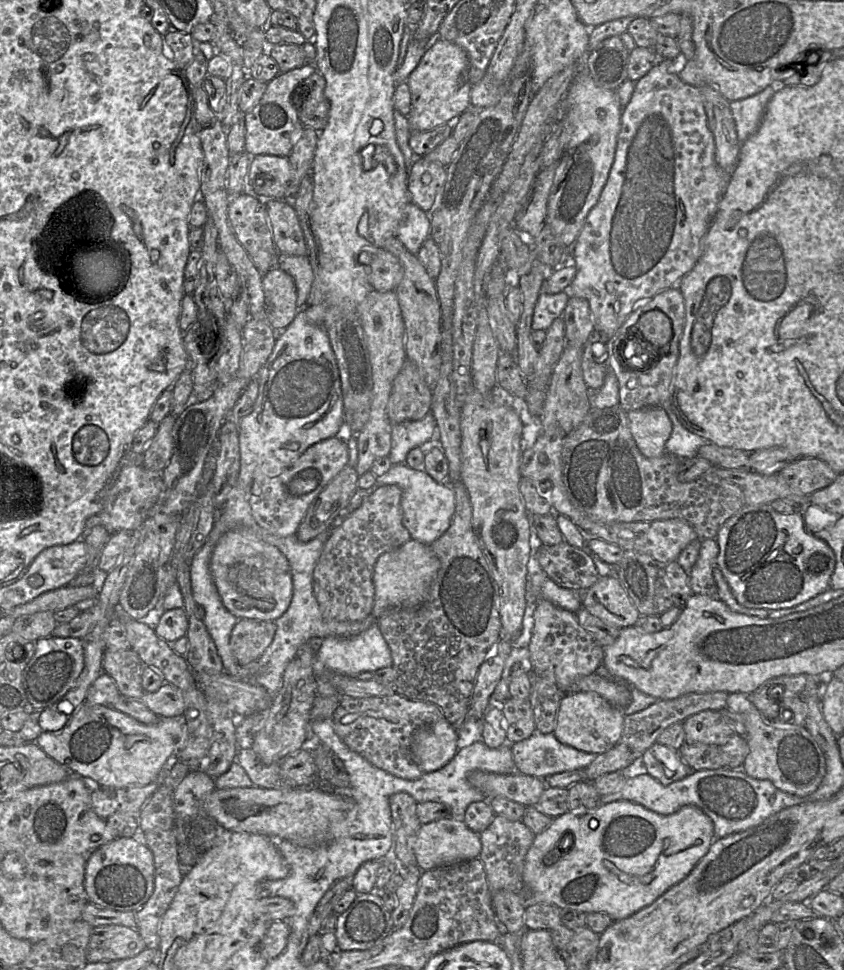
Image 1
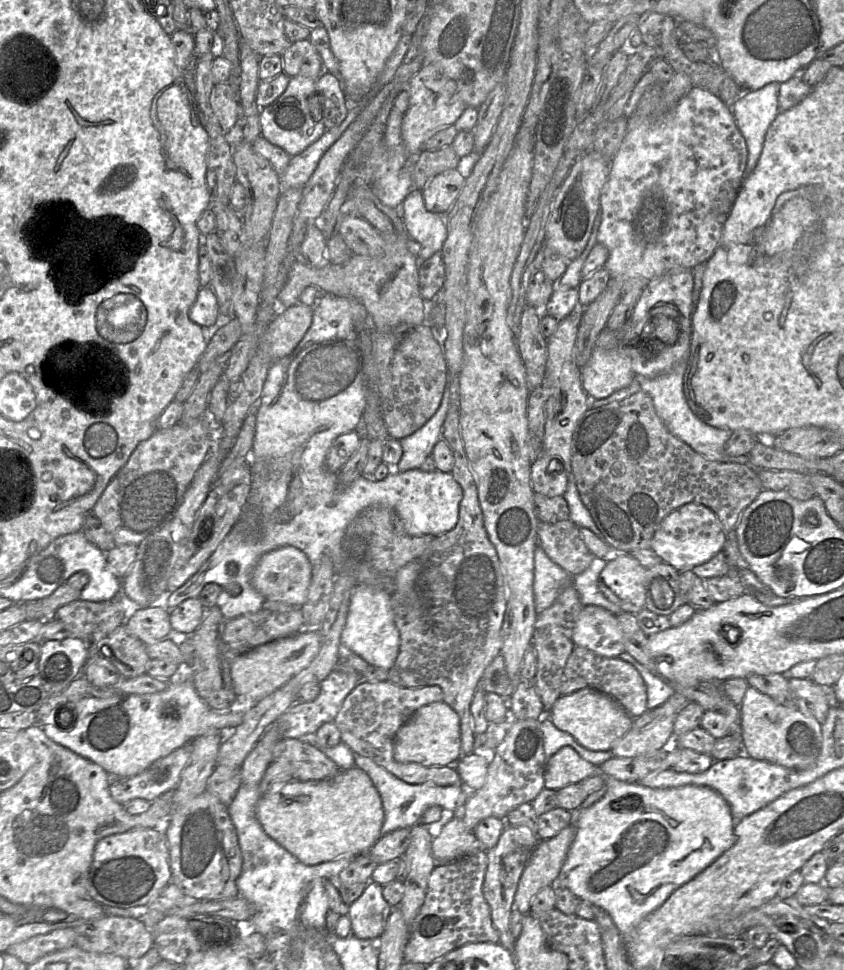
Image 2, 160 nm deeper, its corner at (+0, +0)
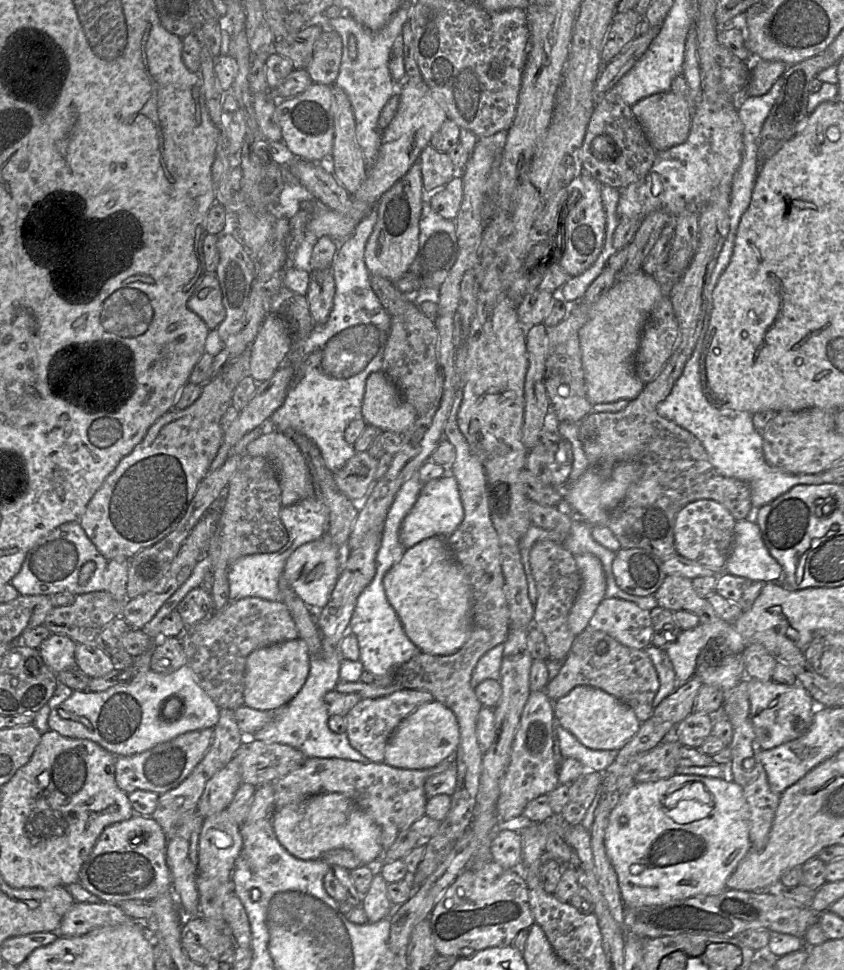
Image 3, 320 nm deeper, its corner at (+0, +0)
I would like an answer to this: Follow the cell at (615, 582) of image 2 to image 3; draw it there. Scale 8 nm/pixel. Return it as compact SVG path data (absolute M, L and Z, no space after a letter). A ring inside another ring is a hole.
M620 548L612 562L616 584L634 596L654 594L666 577L660 558L641 548Z

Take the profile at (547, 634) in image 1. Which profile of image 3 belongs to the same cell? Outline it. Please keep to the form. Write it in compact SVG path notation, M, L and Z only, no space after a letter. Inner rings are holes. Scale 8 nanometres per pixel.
M605 597L596 608L588 627L607 633L621 644L634 648L645 649L651 645L653 635L650 611L641 609L634 602L620 598Z

